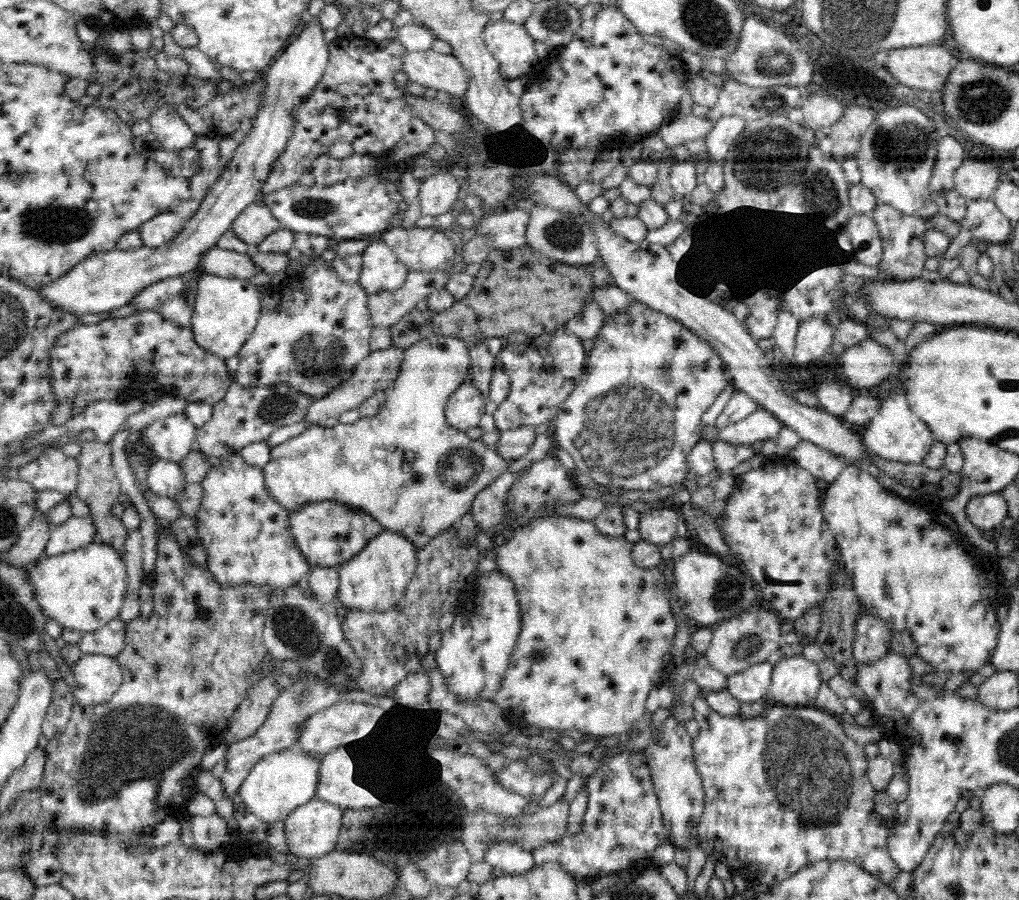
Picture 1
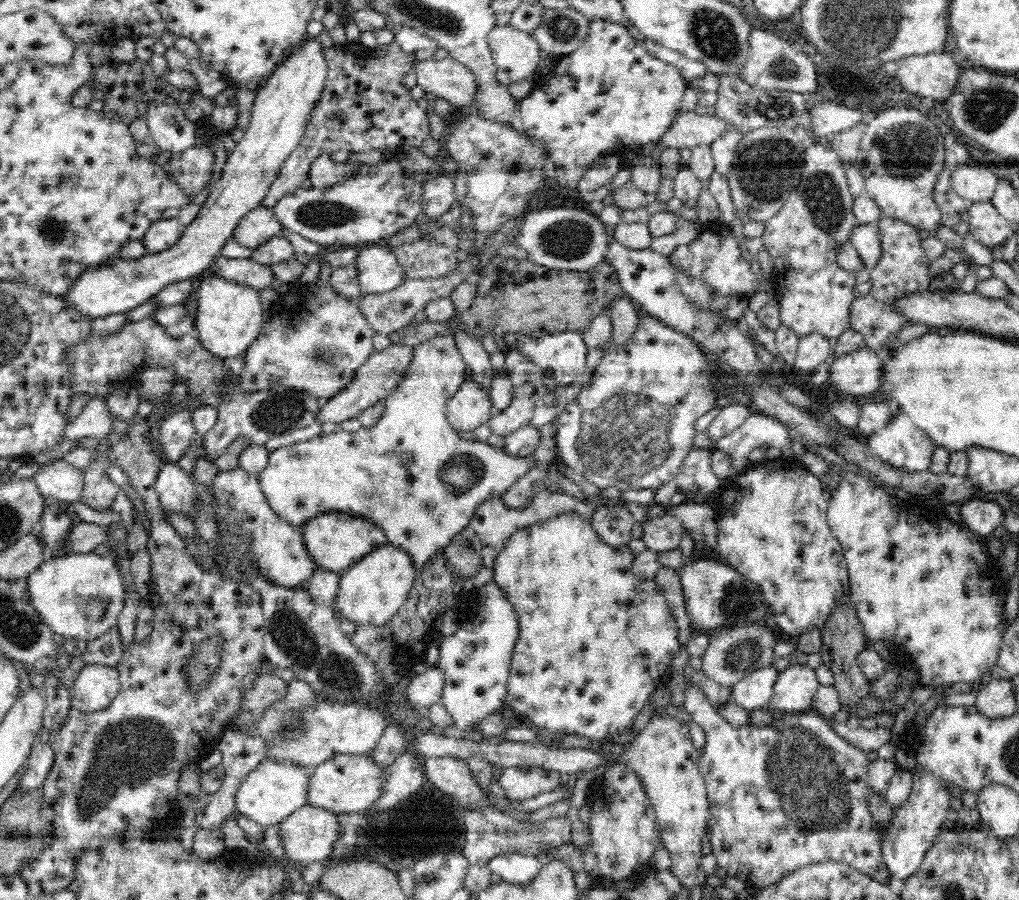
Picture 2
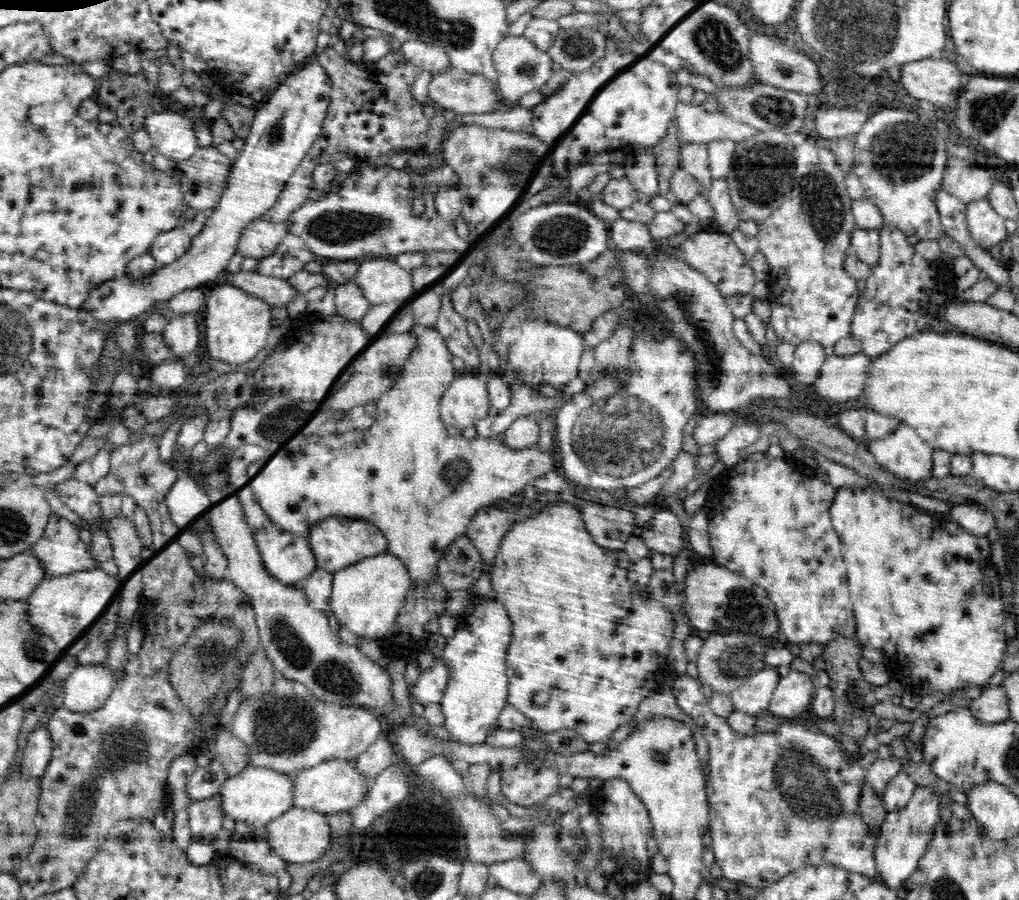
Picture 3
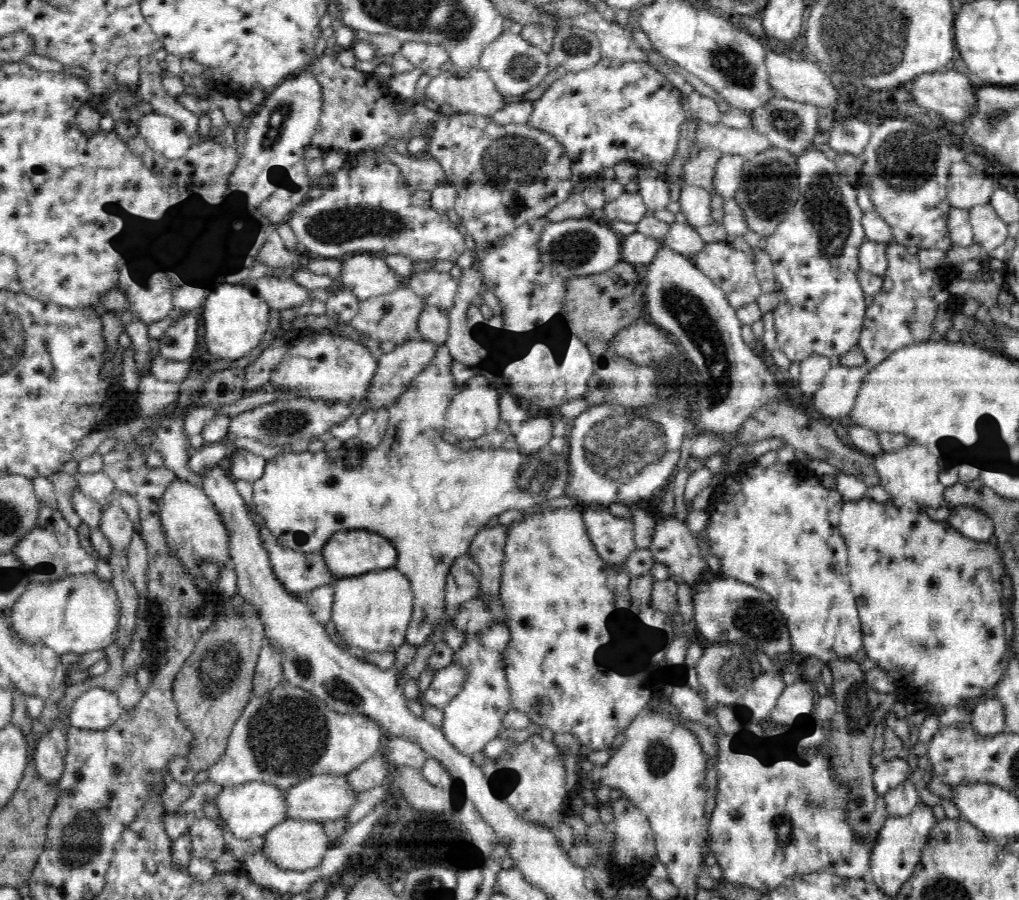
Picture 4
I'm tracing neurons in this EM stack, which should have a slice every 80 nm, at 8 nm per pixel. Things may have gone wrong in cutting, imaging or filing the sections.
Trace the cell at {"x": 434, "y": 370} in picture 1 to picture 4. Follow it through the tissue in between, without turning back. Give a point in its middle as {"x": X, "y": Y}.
{"x": 430, "y": 498}

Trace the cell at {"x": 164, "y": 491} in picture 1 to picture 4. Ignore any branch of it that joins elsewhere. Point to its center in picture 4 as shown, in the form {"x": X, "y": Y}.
{"x": 194, "y": 530}

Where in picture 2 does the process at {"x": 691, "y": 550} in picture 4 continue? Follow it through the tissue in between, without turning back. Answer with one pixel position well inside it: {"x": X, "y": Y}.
{"x": 663, "y": 534}

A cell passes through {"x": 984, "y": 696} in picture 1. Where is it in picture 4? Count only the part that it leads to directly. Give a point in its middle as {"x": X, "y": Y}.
{"x": 988, "y": 720}

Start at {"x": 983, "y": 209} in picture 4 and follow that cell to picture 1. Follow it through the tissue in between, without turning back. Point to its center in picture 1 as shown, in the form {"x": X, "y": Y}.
{"x": 983, "y": 217}

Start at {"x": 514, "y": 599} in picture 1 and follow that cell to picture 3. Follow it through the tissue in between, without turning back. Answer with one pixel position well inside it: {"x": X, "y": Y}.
{"x": 478, "y": 689}

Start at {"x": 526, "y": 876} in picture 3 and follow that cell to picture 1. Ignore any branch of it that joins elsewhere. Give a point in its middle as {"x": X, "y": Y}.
{"x": 514, "y": 860}

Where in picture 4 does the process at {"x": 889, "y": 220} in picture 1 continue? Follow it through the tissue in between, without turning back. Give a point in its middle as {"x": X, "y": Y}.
{"x": 902, "y": 314}

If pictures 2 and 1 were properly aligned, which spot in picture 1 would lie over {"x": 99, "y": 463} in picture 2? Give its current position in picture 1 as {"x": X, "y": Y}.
{"x": 99, "y": 463}

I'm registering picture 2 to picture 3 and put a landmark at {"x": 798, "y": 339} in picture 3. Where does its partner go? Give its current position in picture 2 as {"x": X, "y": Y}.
{"x": 802, "y": 343}

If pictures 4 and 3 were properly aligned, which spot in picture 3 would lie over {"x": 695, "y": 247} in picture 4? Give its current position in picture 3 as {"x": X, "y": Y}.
{"x": 688, "y": 240}

